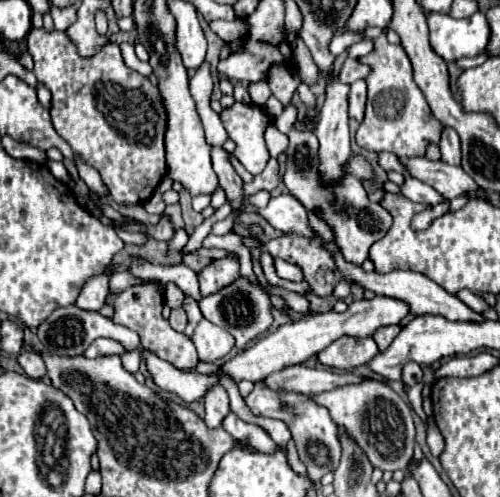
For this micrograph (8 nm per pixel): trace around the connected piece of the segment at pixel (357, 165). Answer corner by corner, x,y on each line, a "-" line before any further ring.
352,155
346,171
356,175
358,179
372,179
372,167
362,157
356,157
356,155

